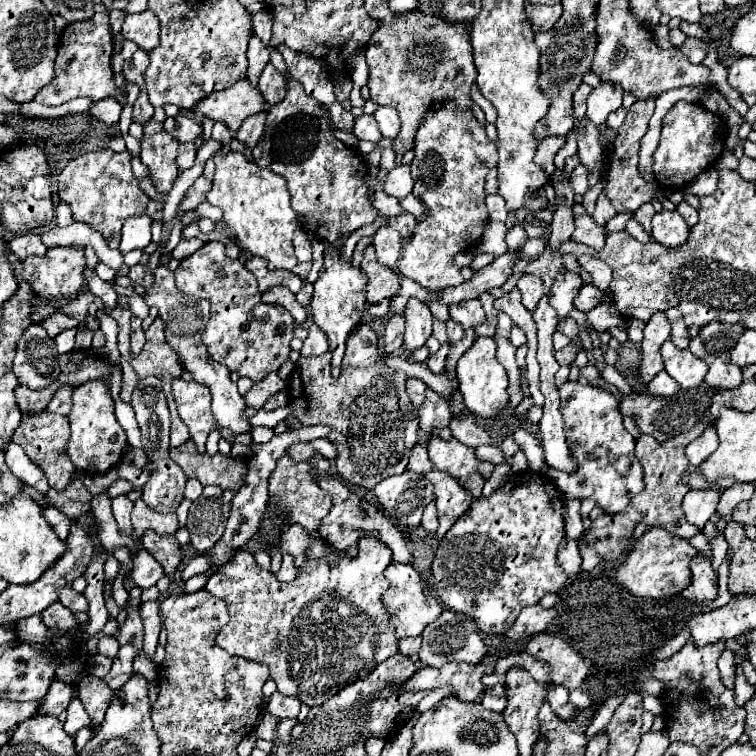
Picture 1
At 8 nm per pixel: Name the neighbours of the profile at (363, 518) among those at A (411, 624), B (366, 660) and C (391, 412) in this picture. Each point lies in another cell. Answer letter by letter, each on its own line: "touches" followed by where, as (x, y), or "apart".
A: touches (400, 562)
B: touches (377, 538)
C: touches (343, 480)

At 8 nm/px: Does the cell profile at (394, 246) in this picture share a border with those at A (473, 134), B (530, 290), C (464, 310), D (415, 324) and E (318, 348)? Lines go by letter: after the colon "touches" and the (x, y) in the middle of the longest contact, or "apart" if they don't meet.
A: touches (400, 256)
B: apart
C: apart
D: apart
E: apart

